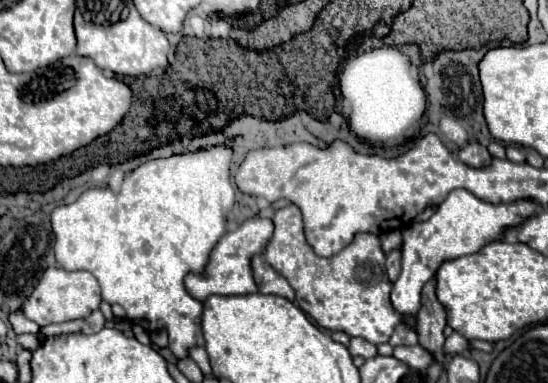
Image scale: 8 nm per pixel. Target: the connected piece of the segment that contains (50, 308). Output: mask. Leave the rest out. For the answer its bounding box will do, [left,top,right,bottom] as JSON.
[23,268,101,326]

